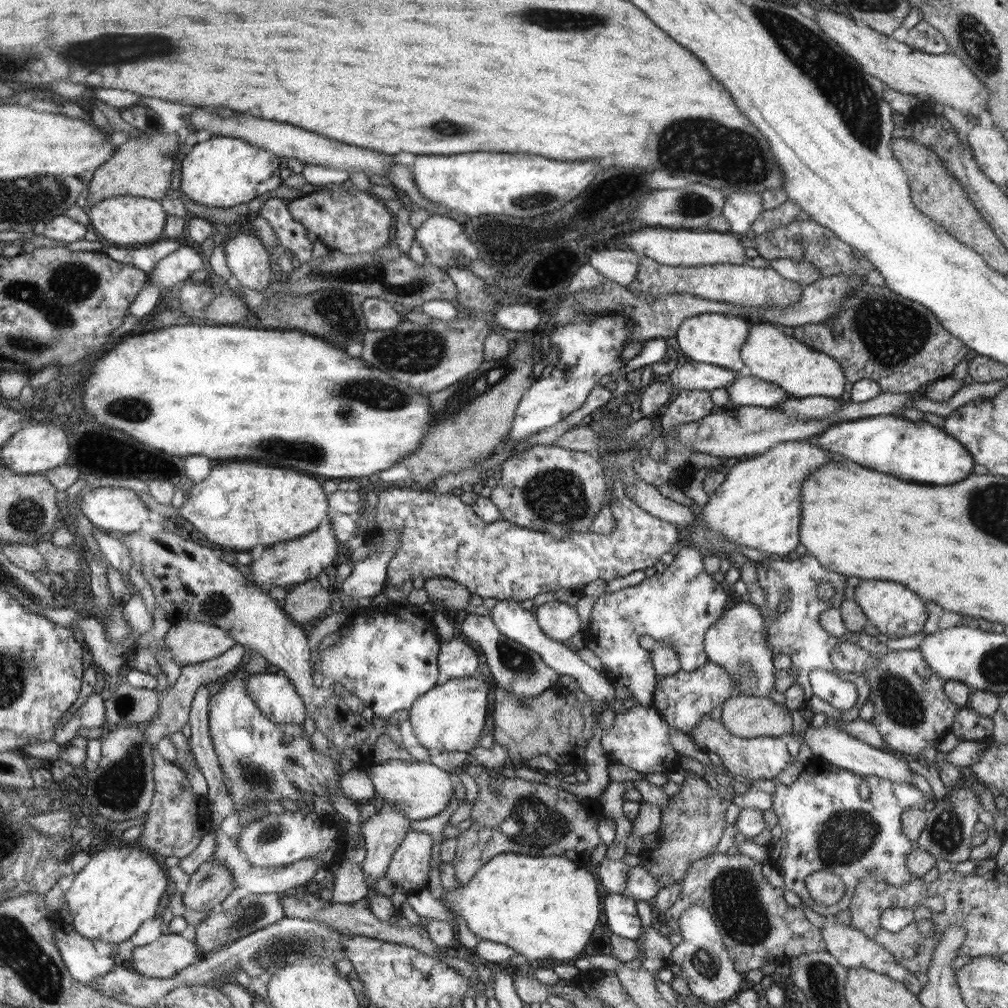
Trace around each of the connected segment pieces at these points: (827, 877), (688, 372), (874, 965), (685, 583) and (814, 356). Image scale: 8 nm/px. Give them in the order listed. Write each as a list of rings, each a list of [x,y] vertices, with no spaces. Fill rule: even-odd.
[[[830,871],[808,875],[804,883],[811,898],[824,906],[832,906],[845,896],[843,880]]]
[[[687,360],[682,366],[676,365],[665,378],[670,380],[677,392],[684,390],[713,391],[718,388],[727,389],[734,384],[740,372],[734,372],[713,364]]]
[[[832,916],[825,917],[827,918],[826,925],[820,930],[823,934],[824,942],[827,944],[827,951],[834,956],[842,966],[846,968],[866,968],[866,970],[888,975],[898,982],[905,983],[906,988],[916,995],[922,991],[923,986],[920,984],[918,977],[914,976],[905,966],[902,966],[894,958],[894,955],[890,954],[883,946],[880,946],[877,942],[874,942],[874,940],[868,938],[863,932],[854,928],[851,924],[838,923],[836,918]]]
[[[690,543],[678,545],[674,554],[674,560],[670,565],[665,565],[662,574],[646,577],[636,586],[628,586],[618,592],[605,591],[599,596],[592,608],[589,627],[585,632],[585,648],[590,649],[600,659],[604,675],[615,686],[625,686],[632,700],[636,700],[636,704],[640,706],[652,706],[656,688],[652,653],[644,646],[644,641],[652,640],[666,648],[672,648],[678,655],[681,668],[686,672],[694,672],[709,662],[704,646],[706,632],[721,620],[727,610],[728,594],[721,584],[712,582],[712,575],[704,572],[702,556],[696,550],[696,546]]]
[[[761,322],[749,328],[748,338],[740,349],[740,356],[748,374],[776,384],[788,396],[825,396],[840,399],[844,394],[847,378],[839,362],[810,348],[802,341],[785,335],[782,327],[772,323]]]

